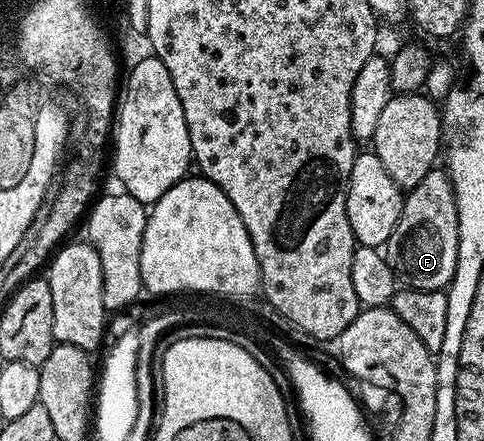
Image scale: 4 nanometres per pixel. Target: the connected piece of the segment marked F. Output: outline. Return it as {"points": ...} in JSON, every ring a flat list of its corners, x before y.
{"points":[[442,167,432,168,425,178,421,178,421,182,417,182,417,186,404,195,403,209,397,218,397,226,393,226,393,234,389,234,387,239,385,255,396,277,408,288,441,292,450,285,459,257,459,211,453,194,453,182]]}

